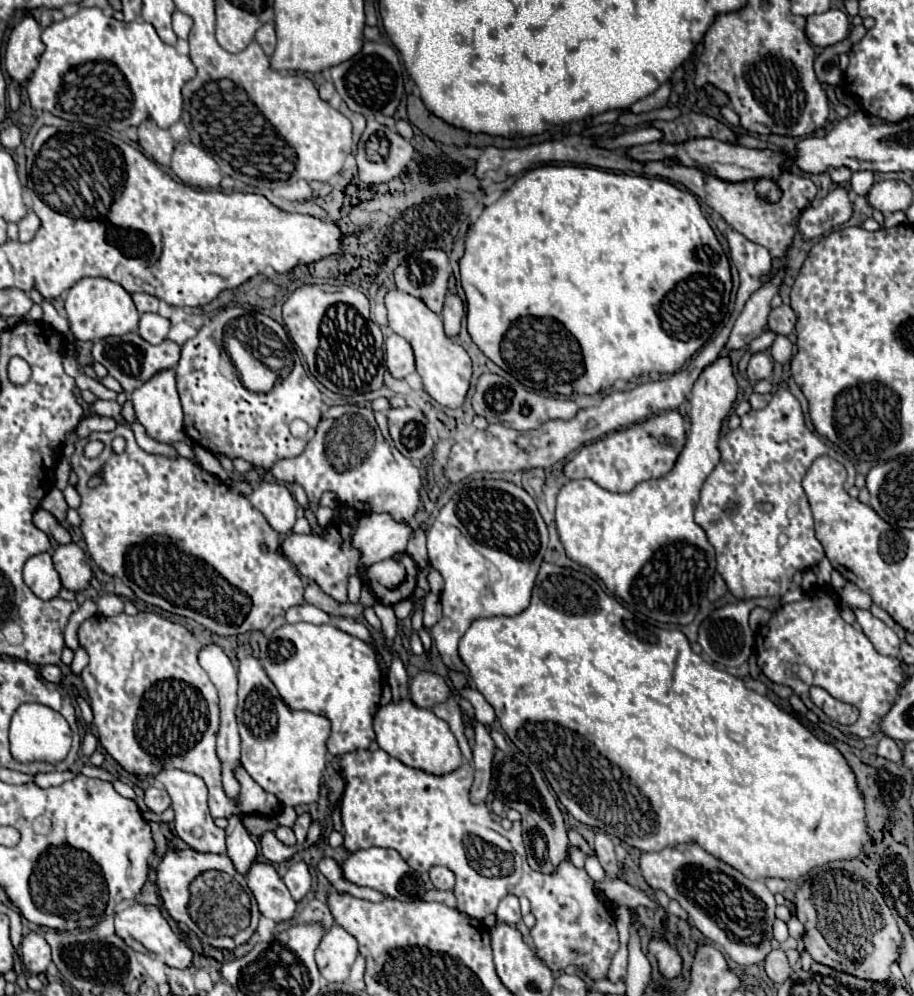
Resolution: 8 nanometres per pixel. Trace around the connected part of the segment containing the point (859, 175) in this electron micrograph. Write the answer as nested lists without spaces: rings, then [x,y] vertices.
[[[861,170],[861,172],[853,172],[851,176],[851,186],[857,194],[865,196],[869,192],[869,188],[873,186],[873,172],[869,170]]]

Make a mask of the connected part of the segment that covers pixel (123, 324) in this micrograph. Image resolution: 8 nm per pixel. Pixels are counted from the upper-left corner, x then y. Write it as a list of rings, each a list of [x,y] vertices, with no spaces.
[[[81,278],[71,286],[65,298],[65,310],[69,316],[71,332],[67,340],[101,340],[107,336],[119,336],[127,332],[135,332],[139,324],[139,312],[131,300],[131,294],[125,292],[123,286],[105,280],[105,278]]]

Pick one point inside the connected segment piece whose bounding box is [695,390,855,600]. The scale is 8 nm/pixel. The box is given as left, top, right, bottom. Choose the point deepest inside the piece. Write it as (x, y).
(744, 509)

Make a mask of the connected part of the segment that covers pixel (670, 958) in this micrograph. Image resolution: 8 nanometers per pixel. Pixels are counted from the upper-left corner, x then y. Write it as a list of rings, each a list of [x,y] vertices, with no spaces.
[[[653,936],[649,942],[649,952],[657,958],[657,966],[661,976],[665,976],[667,980],[675,978],[681,974],[683,968],[683,960],[677,952],[675,946],[671,946],[663,936]]]

